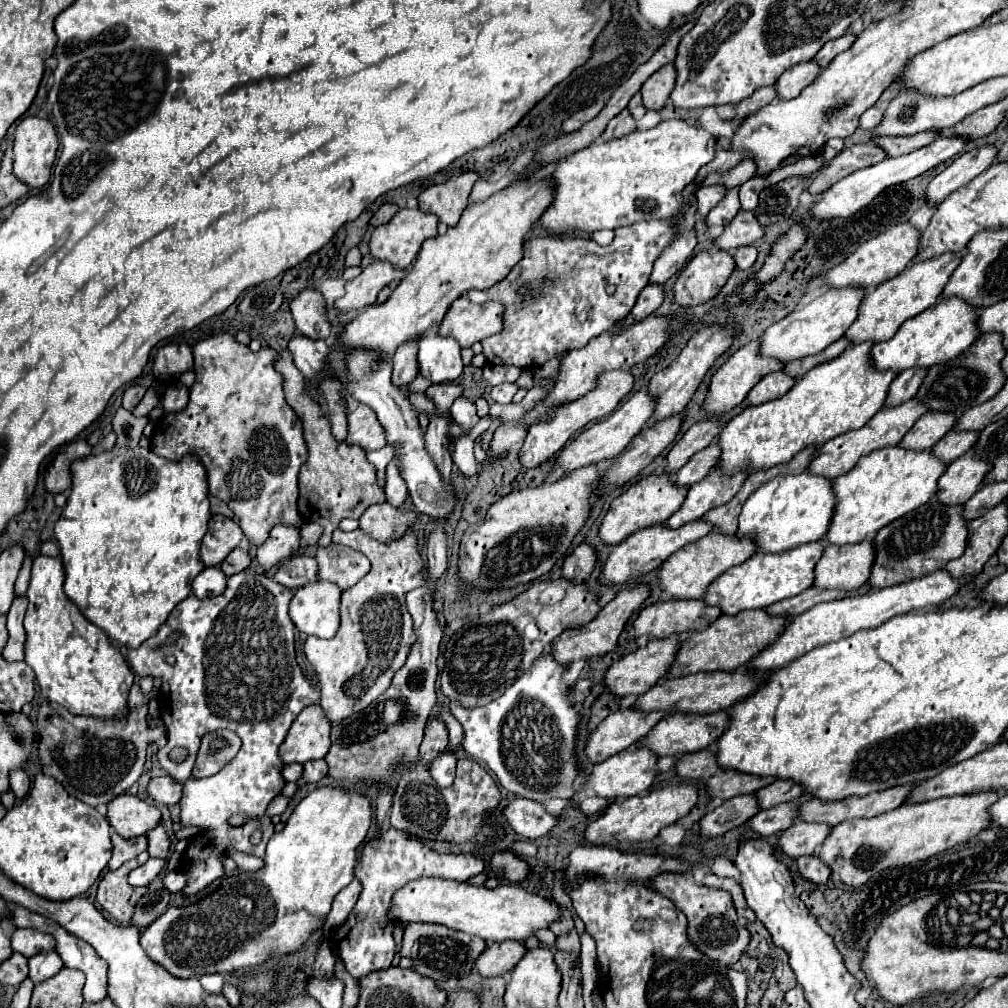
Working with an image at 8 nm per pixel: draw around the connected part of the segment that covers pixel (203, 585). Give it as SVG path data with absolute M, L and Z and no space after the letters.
M205 567L195 579L193 579L193 593L203 599L211 595L221 595L225 591L227 577L219 567Z

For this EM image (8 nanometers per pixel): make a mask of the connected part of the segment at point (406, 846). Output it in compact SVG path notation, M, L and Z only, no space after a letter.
M393 827L381 829L379 837L369 841L363 849L363 857L357 861L355 877L363 883L363 891L355 909L349 913L347 921L333 931L329 937L331 947L339 957L345 959L347 971L359 979L371 971L391 967L395 945L393 945L393 927L395 923L387 917L389 903L395 889L401 889L407 881L427 875L427 877L447 877L455 881L467 881L479 873L483 873L485 861L477 857L473 851L459 853L459 855L441 855L433 853L423 841L407 839L407 833L397 831Z

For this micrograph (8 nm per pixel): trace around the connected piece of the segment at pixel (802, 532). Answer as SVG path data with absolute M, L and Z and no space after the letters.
M809 471L797 475L777 475L763 483L743 505L739 515L739 535L753 537L759 553L781 553L795 545L825 537L837 507L833 481Z

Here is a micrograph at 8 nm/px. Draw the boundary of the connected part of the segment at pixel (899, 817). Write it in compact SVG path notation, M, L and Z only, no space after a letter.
M979 791L923 803L907 803L871 819L845 819L833 827L817 855L841 877L845 885L861 887L877 871L923 861L973 839L979 831L991 825L989 807L997 799L997 791Z

